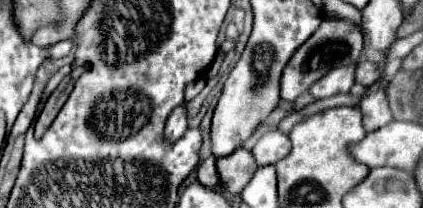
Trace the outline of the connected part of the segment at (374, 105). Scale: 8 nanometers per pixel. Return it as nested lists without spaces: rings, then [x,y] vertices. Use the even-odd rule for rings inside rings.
[[[383,89],[365,97],[359,107],[363,111],[363,125],[365,125],[367,133],[377,131],[393,121],[393,115],[391,115],[391,109],[387,105],[387,97],[385,97]]]

